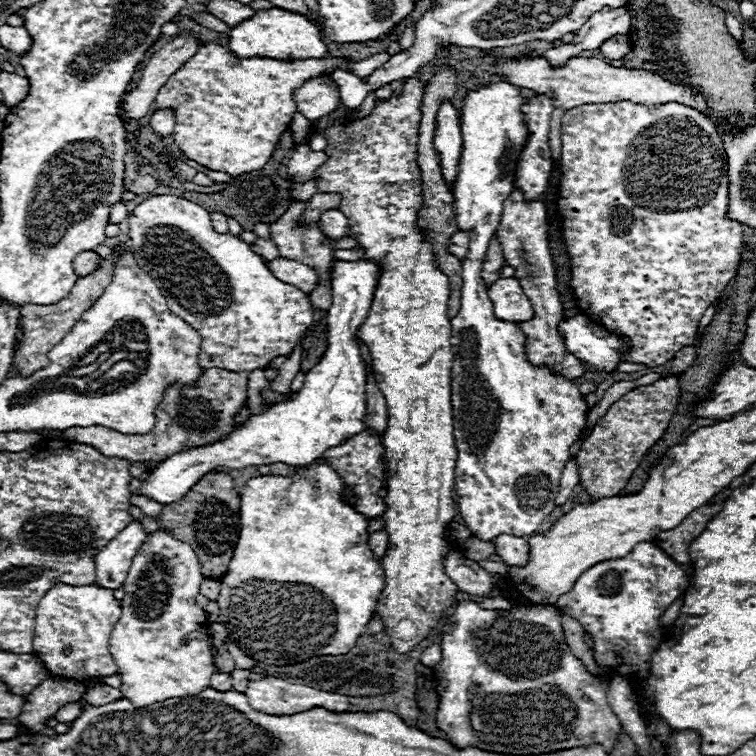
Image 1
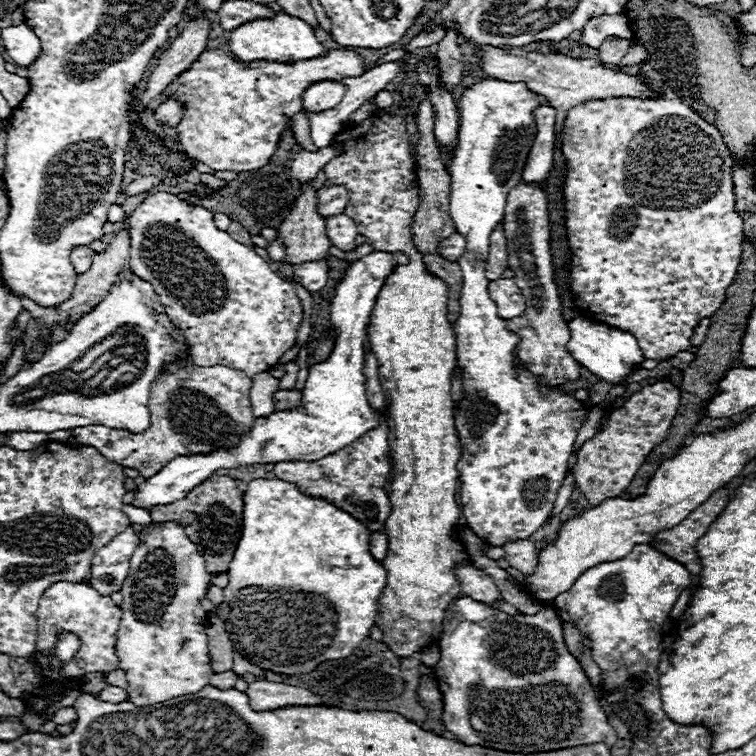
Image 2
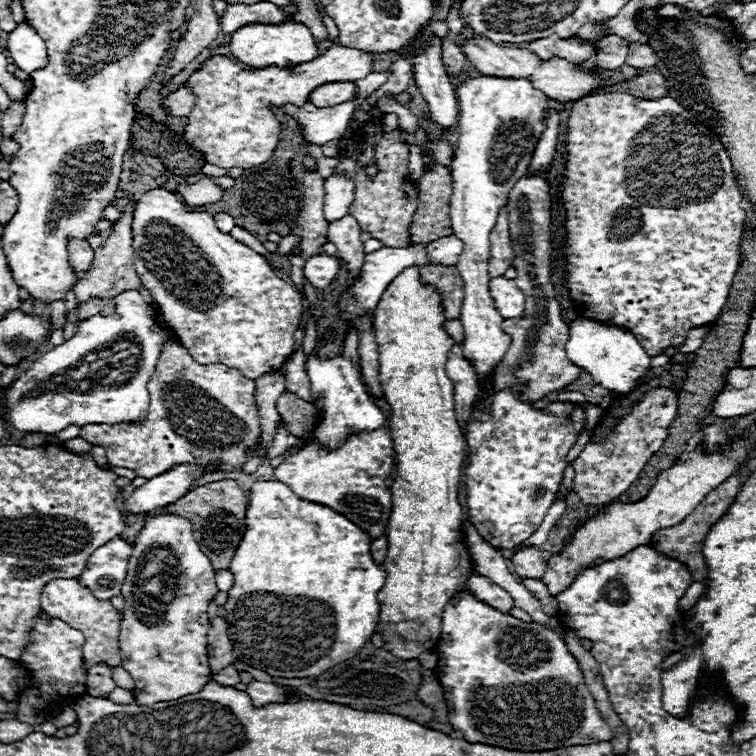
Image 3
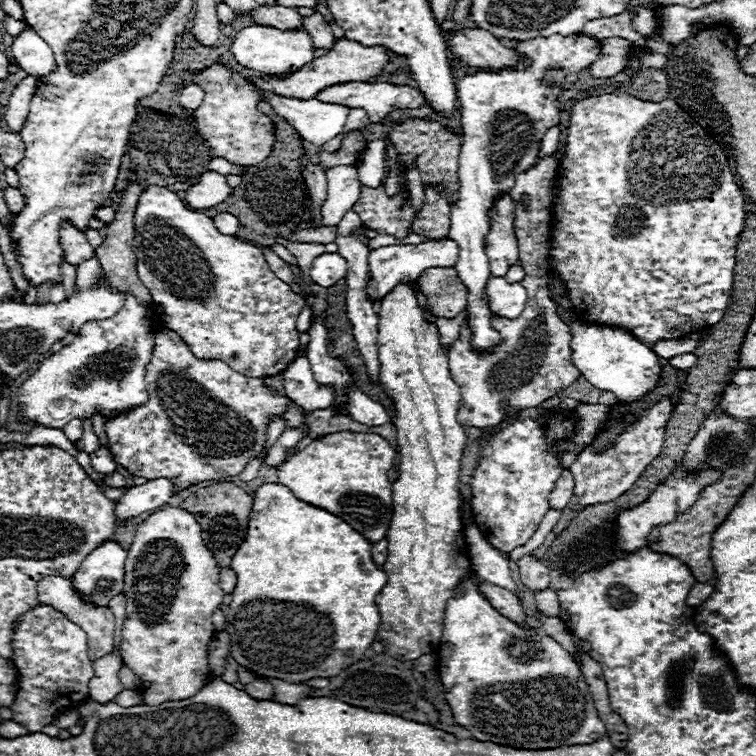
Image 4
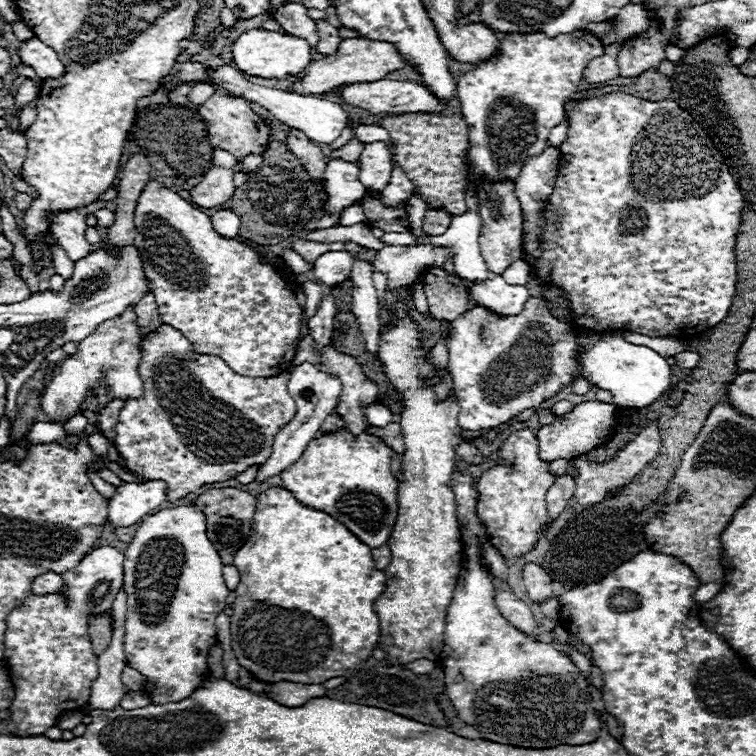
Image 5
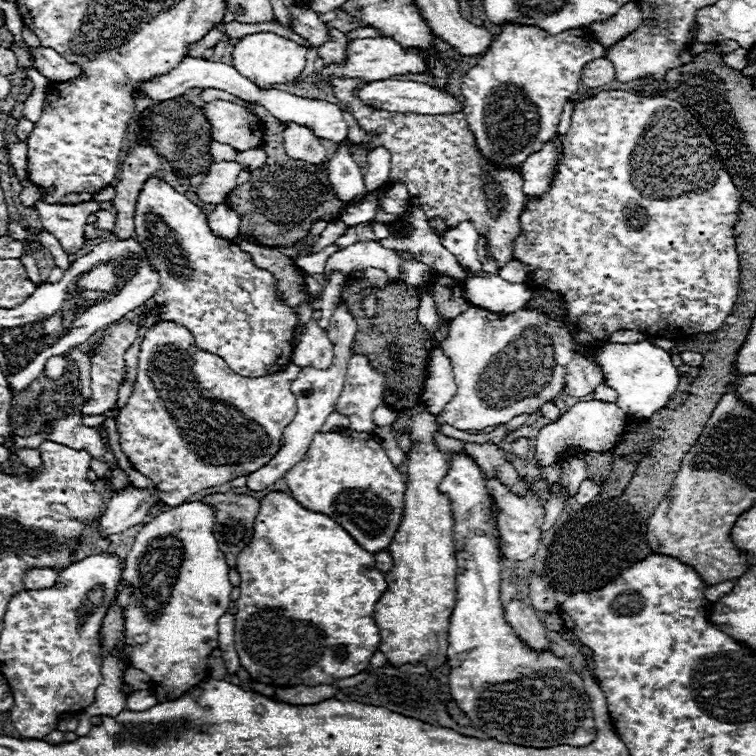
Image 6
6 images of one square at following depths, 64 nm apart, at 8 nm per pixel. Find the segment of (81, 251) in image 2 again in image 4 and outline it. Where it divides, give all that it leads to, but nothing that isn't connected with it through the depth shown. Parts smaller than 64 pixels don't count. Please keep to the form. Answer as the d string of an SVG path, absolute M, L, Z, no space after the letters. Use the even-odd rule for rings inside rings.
M64 220L60 226L60 244L66 254L66 260L72 266L80 264L80 260L88 260L88 256L94 256L94 248L88 244L84 232L68 220Z

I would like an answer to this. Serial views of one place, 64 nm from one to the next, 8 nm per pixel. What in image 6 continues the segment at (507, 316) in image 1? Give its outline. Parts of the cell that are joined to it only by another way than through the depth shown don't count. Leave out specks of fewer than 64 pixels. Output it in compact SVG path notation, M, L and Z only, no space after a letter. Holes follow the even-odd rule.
M470 276L462 286L464 298L470 306L478 306L498 314L512 314L516 310L522 310L526 302L532 298L532 292L526 284L512 284L500 276Z

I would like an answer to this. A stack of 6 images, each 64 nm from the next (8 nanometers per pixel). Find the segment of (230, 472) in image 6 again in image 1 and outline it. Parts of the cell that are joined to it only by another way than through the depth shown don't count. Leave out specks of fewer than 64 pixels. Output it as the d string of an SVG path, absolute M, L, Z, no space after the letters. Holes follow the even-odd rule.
M204 368L202 376L194 386L172 384L164 392L164 400L156 408L156 422L148 434L122 434L104 426L88 426L88 428L68 428L68 440L80 444L92 444L96 450L104 452L104 456L124 458L128 462L144 462L146 472L158 468L164 460L174 456L176 452L214 444L232 434L238 424L234 416L240 408L246 406L248 398L248 374L232 372L224 368Z

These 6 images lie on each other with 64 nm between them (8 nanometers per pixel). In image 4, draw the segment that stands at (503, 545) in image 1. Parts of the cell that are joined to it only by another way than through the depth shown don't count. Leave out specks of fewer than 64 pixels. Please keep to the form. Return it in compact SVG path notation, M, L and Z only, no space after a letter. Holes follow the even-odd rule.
M524 556L516 562L518 566L518 572L520 572L520 580L522 584L530 590L530 592L536 592L536 590L546 590L550 588L550 570L538 562L536 558L532 556Z

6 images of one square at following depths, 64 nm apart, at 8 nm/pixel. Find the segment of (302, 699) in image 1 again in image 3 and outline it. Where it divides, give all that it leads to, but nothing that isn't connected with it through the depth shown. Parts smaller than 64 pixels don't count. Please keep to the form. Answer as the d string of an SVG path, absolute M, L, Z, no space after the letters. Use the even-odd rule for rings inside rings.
M254 680L248 684L246 692L252 698L252 702L256 702L256 706L264 706L264 704L272 704L272 702L286 702L284 692L270 682Z

